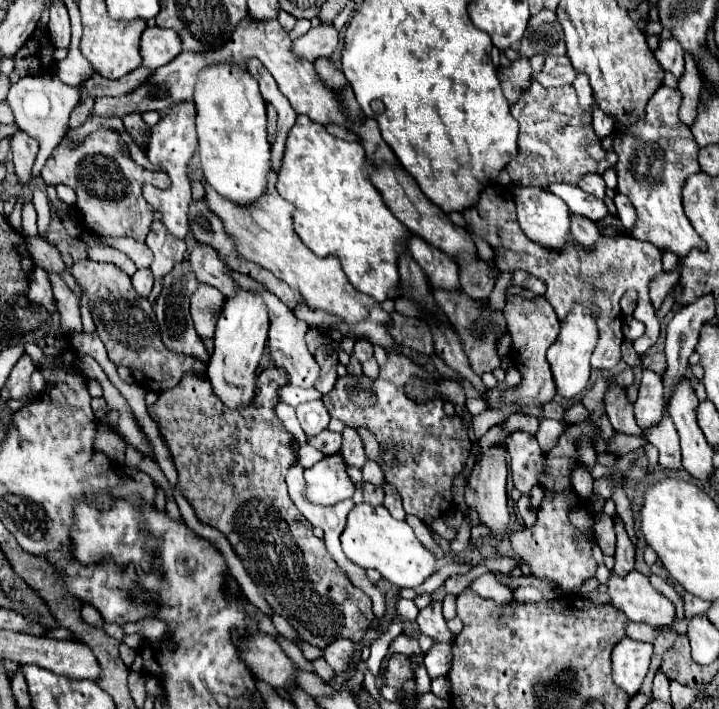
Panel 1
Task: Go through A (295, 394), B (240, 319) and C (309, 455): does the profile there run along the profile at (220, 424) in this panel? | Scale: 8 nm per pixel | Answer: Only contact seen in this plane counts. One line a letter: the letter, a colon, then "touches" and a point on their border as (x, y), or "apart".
A: touches (279, 389)
B: touches (233, 407)
C: touches (297, 453)

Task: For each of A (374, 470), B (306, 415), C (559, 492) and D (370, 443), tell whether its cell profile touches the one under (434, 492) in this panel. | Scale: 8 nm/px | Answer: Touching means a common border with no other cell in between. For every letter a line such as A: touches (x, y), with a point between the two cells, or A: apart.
A: touches (383, 474)
B: touches (326, 408)
C: apart
D: touches (377, 441)

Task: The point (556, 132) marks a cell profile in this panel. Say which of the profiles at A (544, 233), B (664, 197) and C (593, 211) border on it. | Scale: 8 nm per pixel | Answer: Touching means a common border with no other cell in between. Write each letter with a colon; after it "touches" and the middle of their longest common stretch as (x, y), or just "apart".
A: touches (530, 185)
B: touches (616, 157)
C: touches (561, 183)

